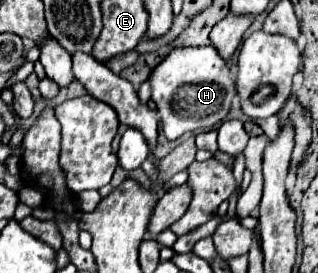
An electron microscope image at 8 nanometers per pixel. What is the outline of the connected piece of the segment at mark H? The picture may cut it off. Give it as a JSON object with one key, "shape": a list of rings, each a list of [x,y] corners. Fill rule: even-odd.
{"shape":[[[212,46],[170,50],[170,54],[156,68],[152,68],[148,82],[162,130],[168,140],[176,140],[186,132],[206,130],[222,122],[236,94],[236,86],[230,78],[230,68],[224,60],[218,58],[218,52],[212,50]]]}

